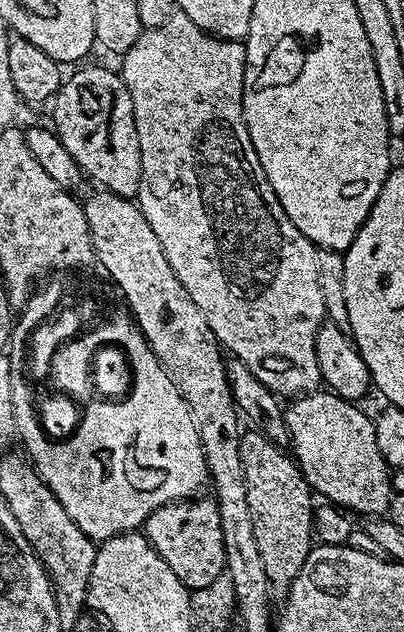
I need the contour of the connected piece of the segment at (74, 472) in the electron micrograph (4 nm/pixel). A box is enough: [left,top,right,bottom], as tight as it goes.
[29,323,207,541]

